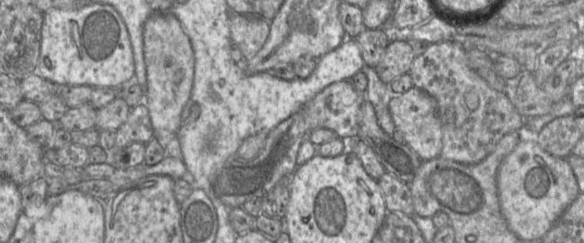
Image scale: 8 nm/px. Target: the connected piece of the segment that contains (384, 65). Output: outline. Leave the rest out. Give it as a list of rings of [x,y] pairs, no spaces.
[[[397,38],[389,43],[375,70],[381,81],[390,84],[409,72],[415,57],[411,43],[404,38]]]

